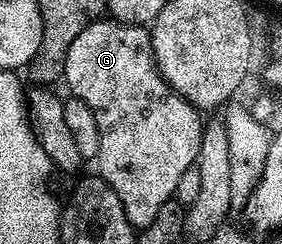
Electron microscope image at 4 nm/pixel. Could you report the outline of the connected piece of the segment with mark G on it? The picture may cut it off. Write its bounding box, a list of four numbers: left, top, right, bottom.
[62,20,204,228]

